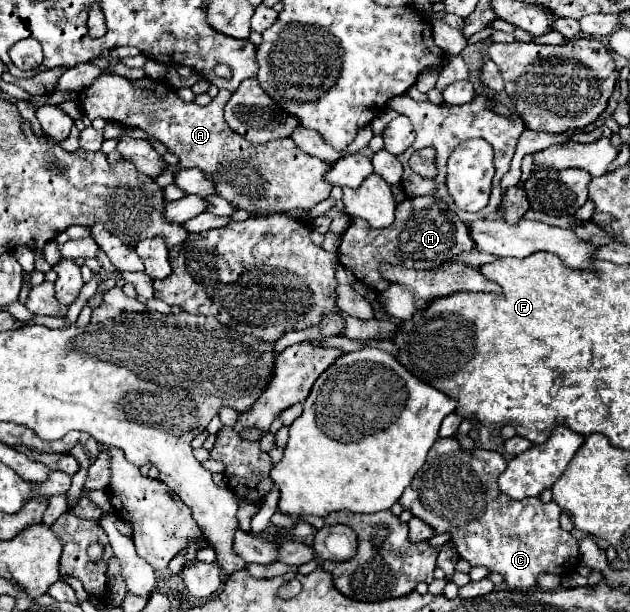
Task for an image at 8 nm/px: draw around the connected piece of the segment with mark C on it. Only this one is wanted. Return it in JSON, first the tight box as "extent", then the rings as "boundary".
{"extent":[399,437,581,589],"boundary":[[[457,437],[439,439],[429,451],[425,465],[417,471],[417,477],[413,479],[409,489],[405,489],[405,493],[401,495],[399,503],[415,517],[429,523],[437,533],[451,533],[451,541],[455,543],[463,559],[467,559],[471,565],[483,565],[491,573],[501,573],[509,589],[535,589],[537,575],[541,573],[573,575],[579,565],[581,553],[577,539],[571,533],[563,531],[559,525],[559,505],[555,501],[543,503],[539,497],[513,501],[509,495],[501,493],[497,487],[497,477],[501,475],[503,467],[507,467],[507,461],[497,451],[467,451],[459,445]]]}

